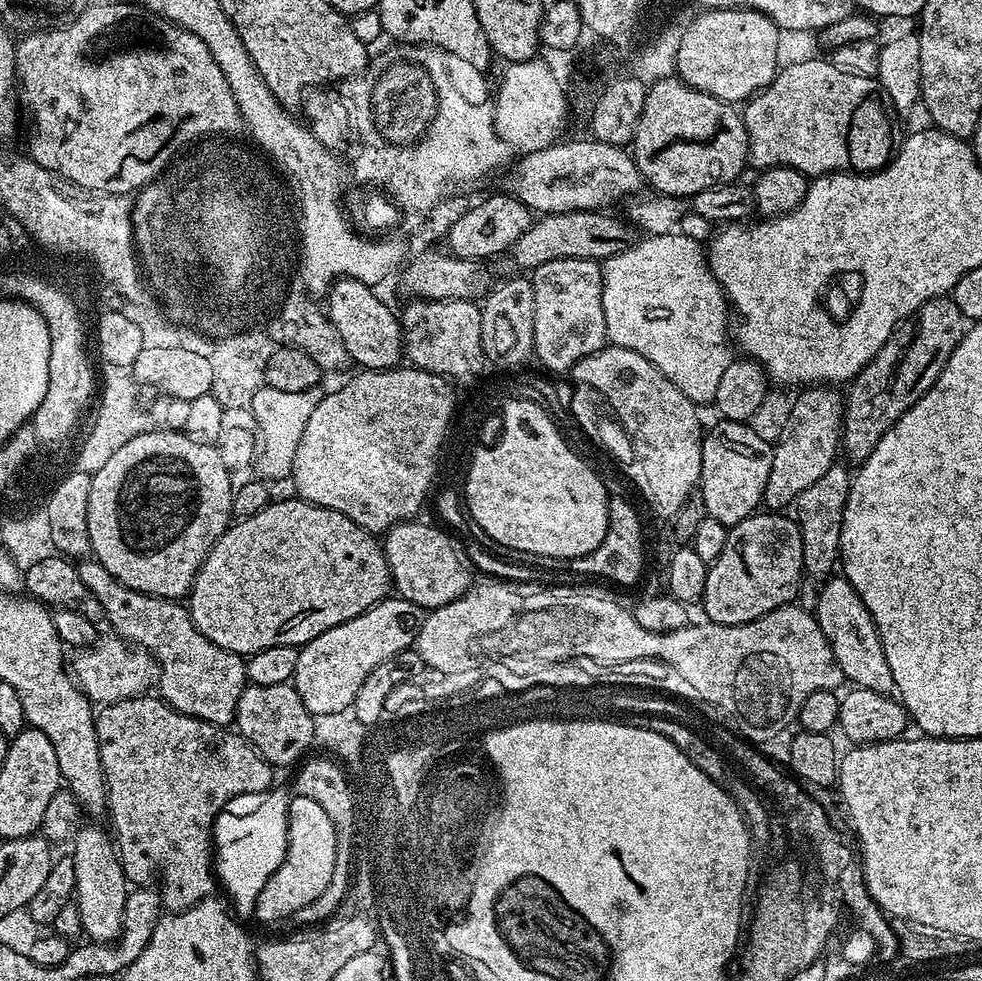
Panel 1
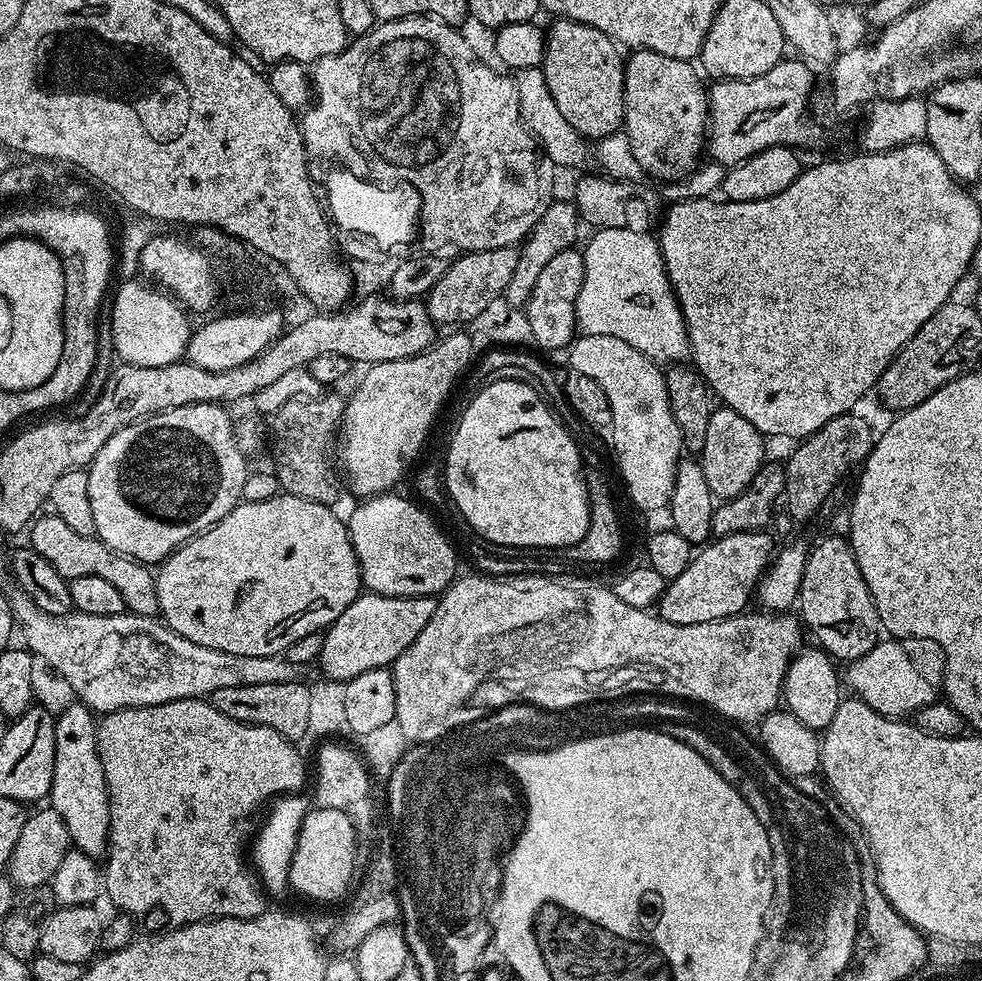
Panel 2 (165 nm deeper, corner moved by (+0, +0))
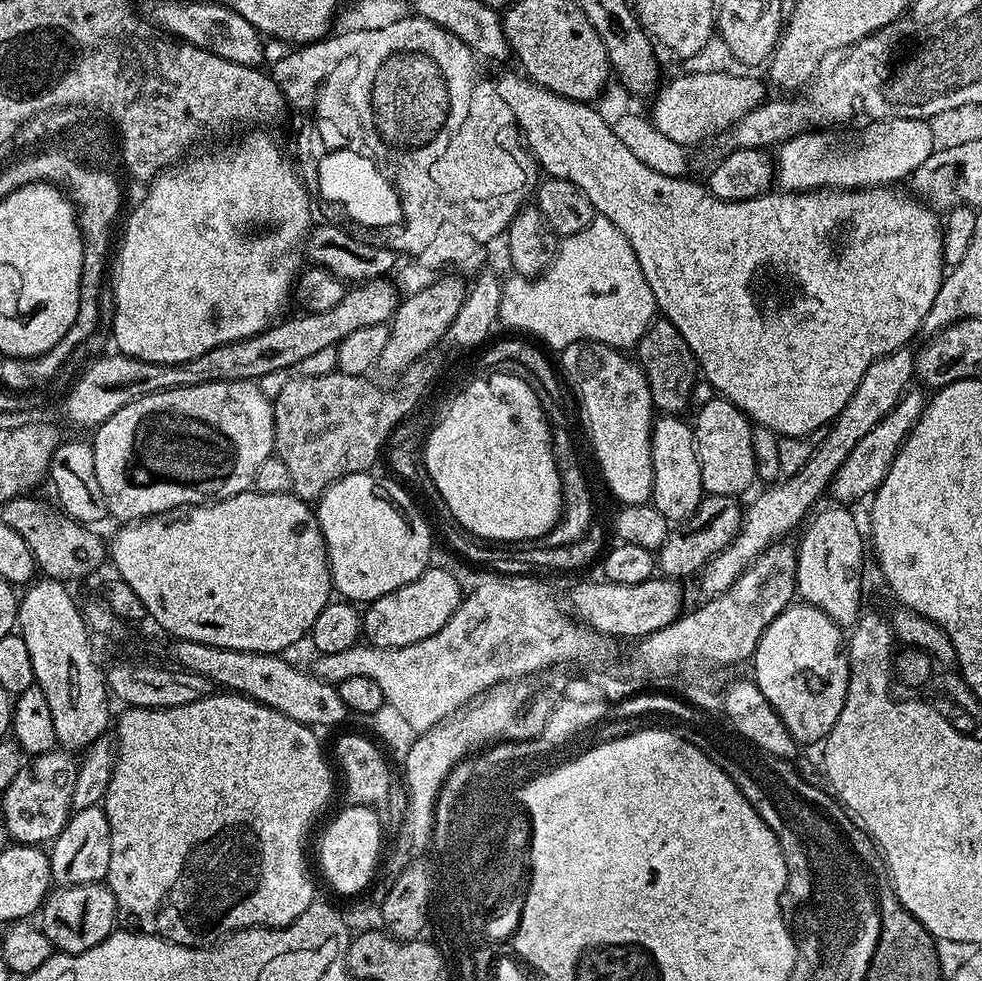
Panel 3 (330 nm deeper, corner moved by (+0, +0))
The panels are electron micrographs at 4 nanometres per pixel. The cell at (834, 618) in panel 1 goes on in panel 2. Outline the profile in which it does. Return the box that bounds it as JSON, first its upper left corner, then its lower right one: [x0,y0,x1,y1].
[798,535,882,662]

